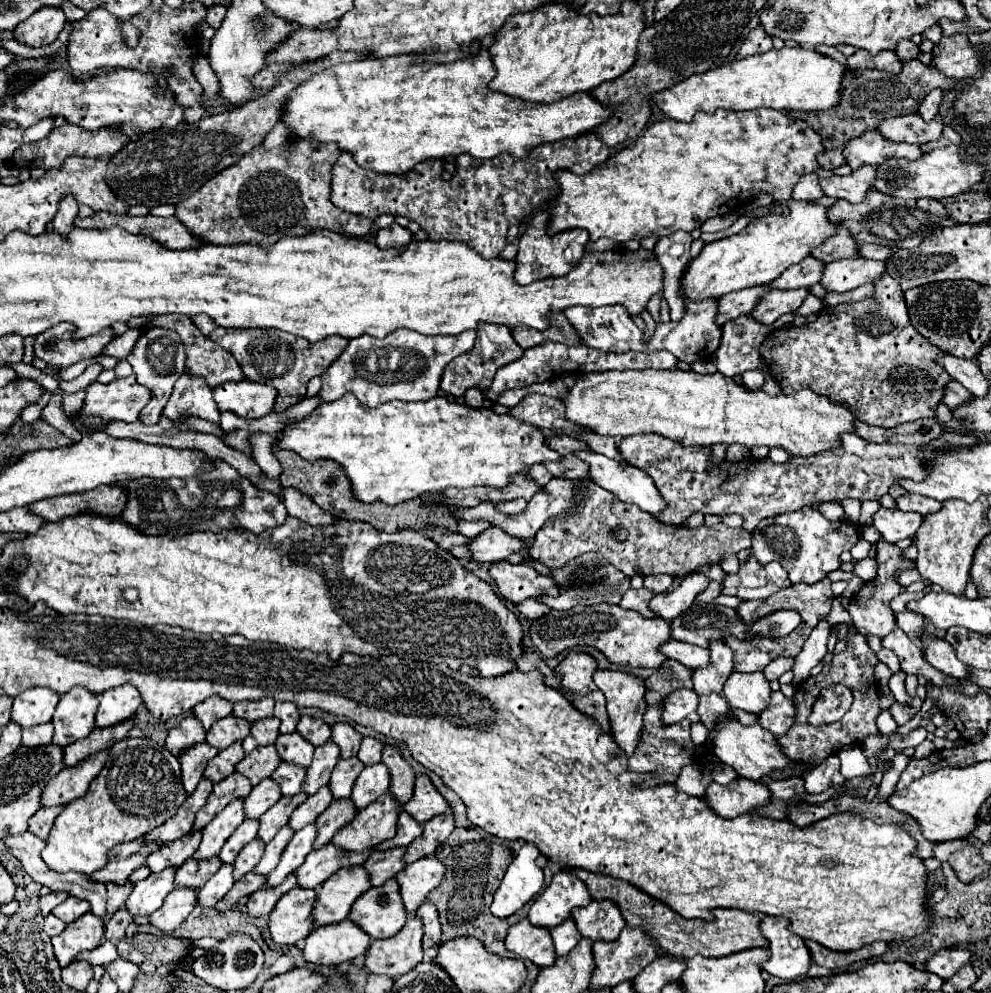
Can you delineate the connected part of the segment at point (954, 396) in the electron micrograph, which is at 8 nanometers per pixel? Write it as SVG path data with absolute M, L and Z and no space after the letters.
M950 381L950 383L944 387L942 403L948 405L950 409L954 409L954 407L960 407L962 403L966 403L966 399L968 399L970 395L972 395L972 393L966 391L958 381Z

